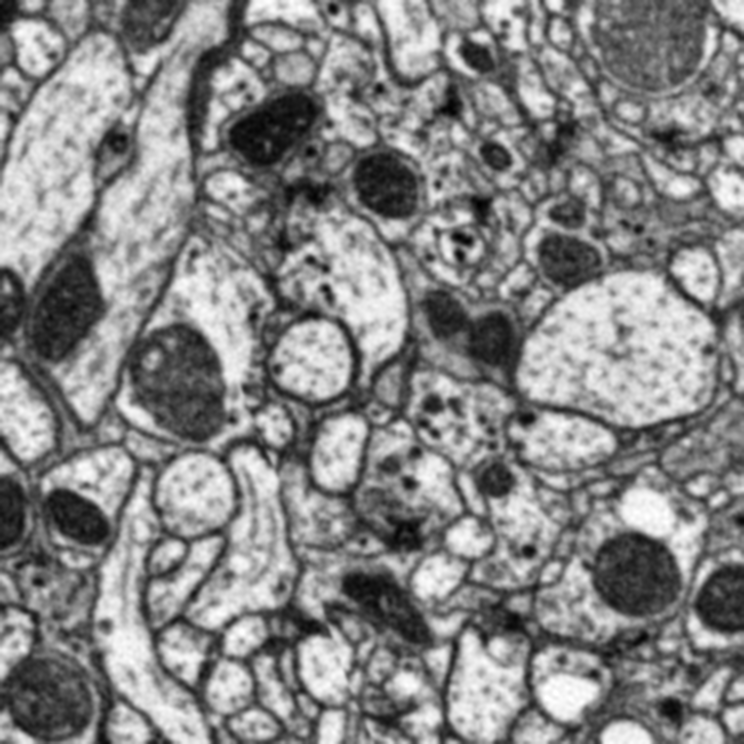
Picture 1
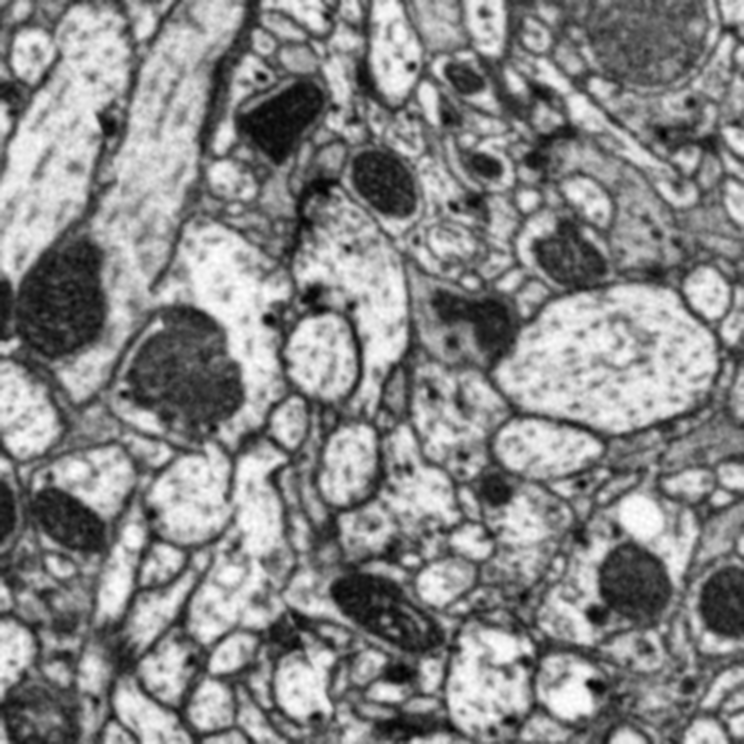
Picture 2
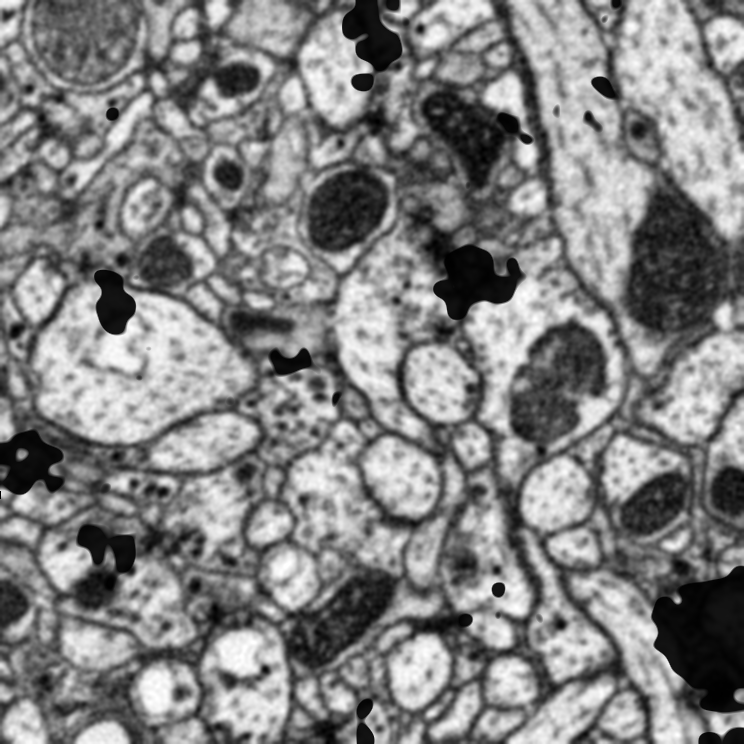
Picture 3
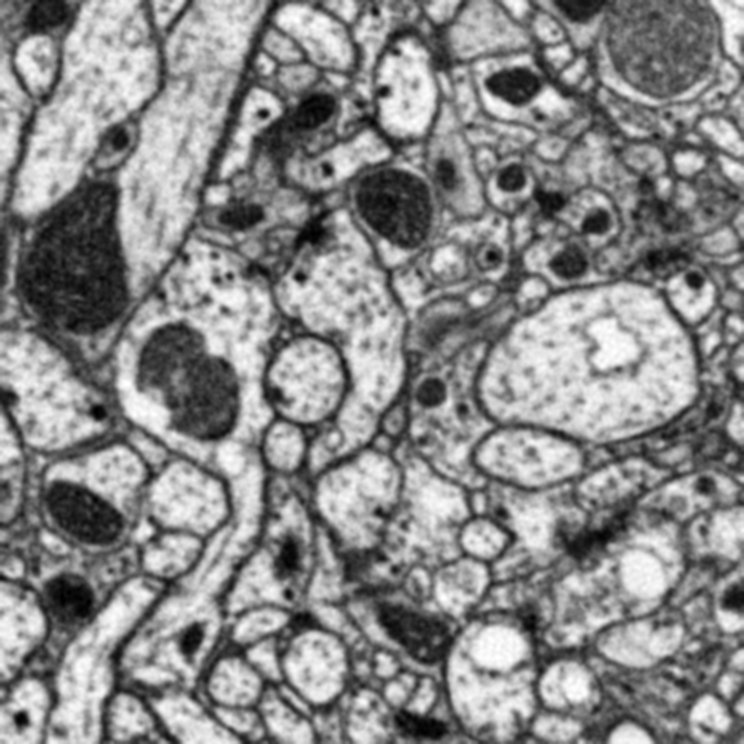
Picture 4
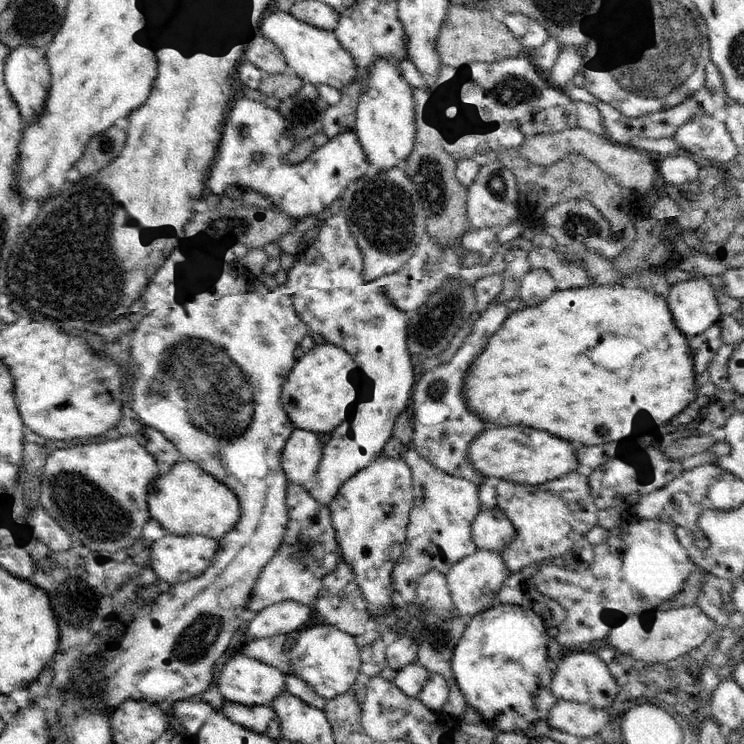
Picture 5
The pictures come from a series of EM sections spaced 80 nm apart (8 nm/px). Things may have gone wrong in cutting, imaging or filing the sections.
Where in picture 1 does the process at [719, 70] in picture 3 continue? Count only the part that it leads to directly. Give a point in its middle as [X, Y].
[40, 47]

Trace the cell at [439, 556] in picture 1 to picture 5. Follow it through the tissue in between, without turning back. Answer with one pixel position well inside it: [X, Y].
[473, 582]

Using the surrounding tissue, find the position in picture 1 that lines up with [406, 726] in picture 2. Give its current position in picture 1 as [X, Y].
[413, 724]

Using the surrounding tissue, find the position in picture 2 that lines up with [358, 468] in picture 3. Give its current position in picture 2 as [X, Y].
[395, 480]

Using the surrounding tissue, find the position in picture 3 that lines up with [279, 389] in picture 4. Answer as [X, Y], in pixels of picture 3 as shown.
[471, 396]

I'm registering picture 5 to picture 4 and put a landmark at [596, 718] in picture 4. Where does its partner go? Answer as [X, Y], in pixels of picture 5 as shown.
[615, 712]

